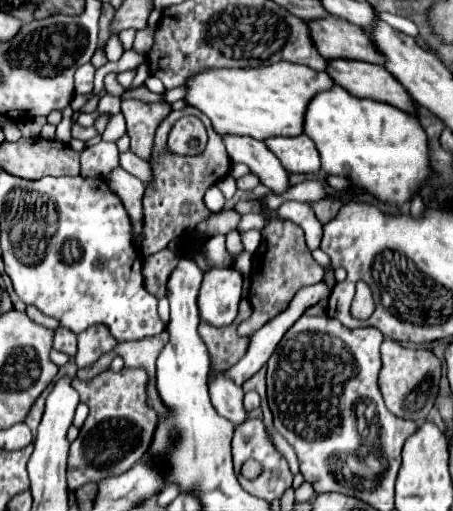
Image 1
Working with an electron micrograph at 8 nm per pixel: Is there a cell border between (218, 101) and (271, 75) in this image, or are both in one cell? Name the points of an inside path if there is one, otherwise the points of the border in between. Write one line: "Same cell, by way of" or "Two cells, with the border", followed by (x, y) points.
Same cell, by way of (247, 95)

